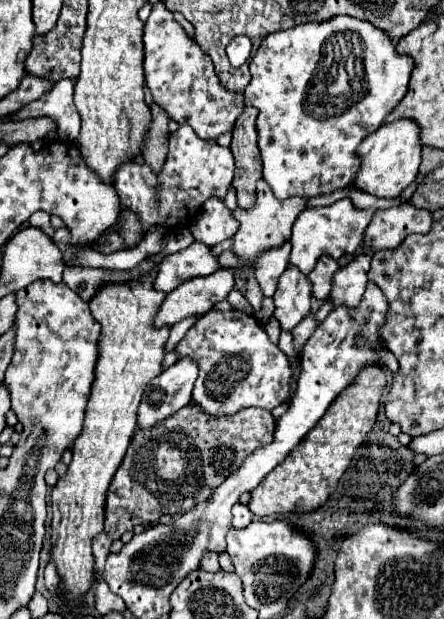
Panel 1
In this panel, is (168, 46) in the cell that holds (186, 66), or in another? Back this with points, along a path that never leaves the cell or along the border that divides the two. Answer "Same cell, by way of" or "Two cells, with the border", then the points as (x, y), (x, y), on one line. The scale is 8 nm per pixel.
Same cell, by way of (177, 56)

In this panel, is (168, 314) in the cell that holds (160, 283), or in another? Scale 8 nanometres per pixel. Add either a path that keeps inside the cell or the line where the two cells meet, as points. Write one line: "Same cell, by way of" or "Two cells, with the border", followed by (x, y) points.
Two cells, with the border (167, 295), (178, 288), (180, 284), (194, 278), (209, 276), (220, 267)

